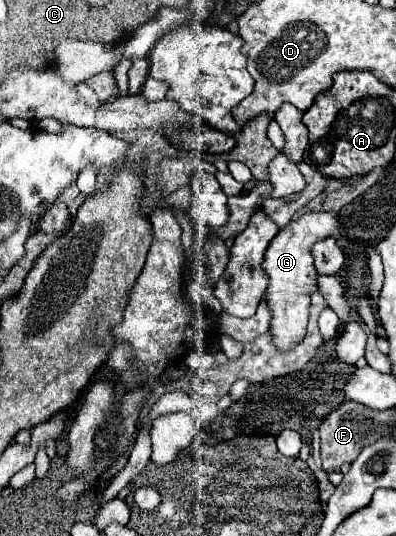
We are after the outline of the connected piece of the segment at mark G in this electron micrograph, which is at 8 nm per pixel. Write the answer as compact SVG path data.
M308 213L296 221L290 221L270 243L266 251L266 259L262 263L264 273L268 275L268 289L266 289L266 305L272 313L270 321L270 335L272 343L280 351L290 351L296 347L306 335L308 323L308 307L310 295L316 291L316 269L312 263L312 243L328 235L338 235L338 217L336 213Z

